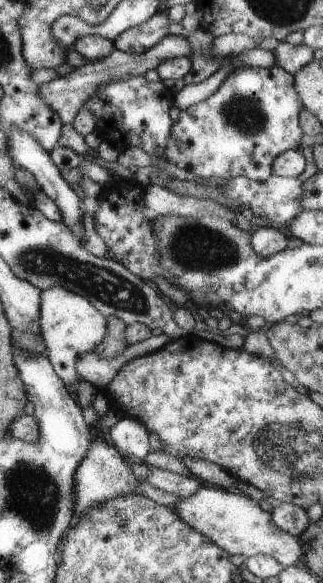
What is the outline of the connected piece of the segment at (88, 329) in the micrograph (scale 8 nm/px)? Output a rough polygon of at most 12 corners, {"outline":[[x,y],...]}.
{"outline":[[58,285],[41,291],[46,358],[71,395],[106,317]]}

